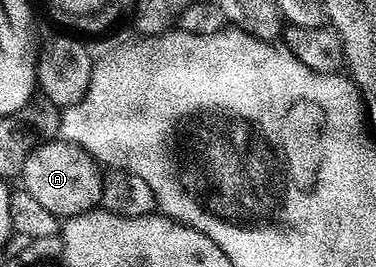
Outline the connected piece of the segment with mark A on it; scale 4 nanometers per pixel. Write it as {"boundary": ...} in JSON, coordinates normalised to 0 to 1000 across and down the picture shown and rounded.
{"boundary":[[[149,521],[120,528],[88,562],[66,596],[56,652],[59,704],[104,749],[141,805],[160,820],[199,813],[210,798],[239,798],[263,768],[263,734],[274,697],[269,622],[229,558],[197,528]]]}

